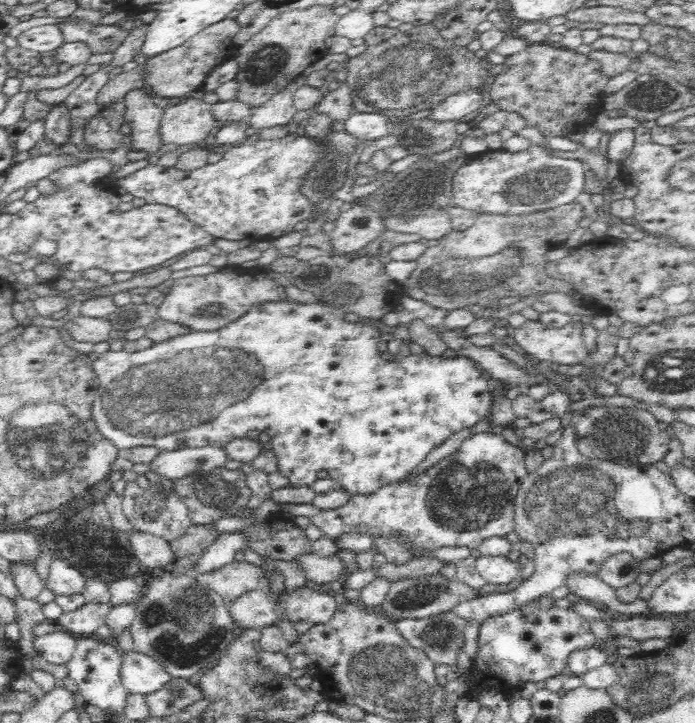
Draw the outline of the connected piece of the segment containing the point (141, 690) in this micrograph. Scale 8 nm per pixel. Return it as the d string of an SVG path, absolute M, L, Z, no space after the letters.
M137 651L123 654L120 677L129 694L144 696L157 692L172 678L160 660Z

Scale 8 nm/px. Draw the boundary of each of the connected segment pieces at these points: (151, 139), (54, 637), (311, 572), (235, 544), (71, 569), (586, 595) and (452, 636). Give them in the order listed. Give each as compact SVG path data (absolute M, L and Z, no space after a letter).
M140 89L124 95L126 102L125 122L131 138L131 151L144 151L149 156L162 148L160 120L164 109L154 105L152 97Z
M60 629L45 636L34 636L33 644L41 659L51 664L66 665L74 655L77 637Z
M312 552L298 555L294 561L304 572L306 580L314 582L314 584L326 584L342 579L347 567L335 554L321 557Z
M239 532L222 533L199 555L193 573L208 574L212 570L220 570L220 567L234 561L234 556L244 549L245 541Z
M53 554L49 577L44 588L52 590L56 597L70 596L81 592L86 579L86 576L71 563Z
M581 573L573 574L566 582L571 593L577 594L584 600L605 608L617 617L640 615L646 610L646 600L639 599L630 604L618 600L616 589L608 586L596 574L583 576Z
M451 611L427 618L405 619L395 623L396 629L412 648L426 653L434 665L458 664L459 646L464 645L467 622Z

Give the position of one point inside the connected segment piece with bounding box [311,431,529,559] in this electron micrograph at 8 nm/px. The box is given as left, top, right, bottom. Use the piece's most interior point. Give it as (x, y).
(467, 497)

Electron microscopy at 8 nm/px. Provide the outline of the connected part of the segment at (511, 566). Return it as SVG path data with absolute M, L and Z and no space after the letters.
M481 556L476 568L488 584L508 584L521 576L521 568L505 556Z

